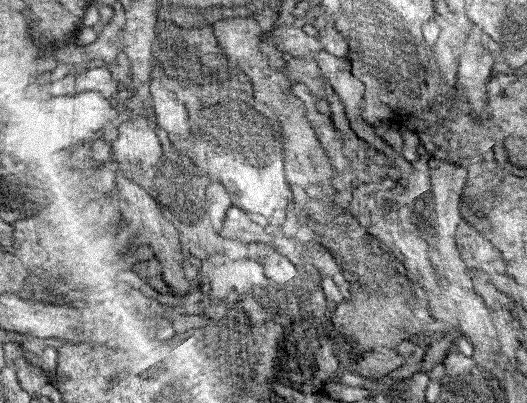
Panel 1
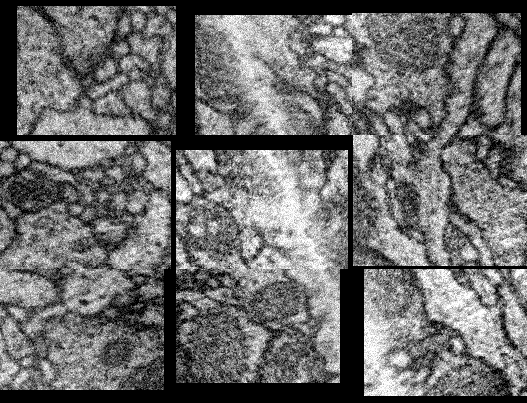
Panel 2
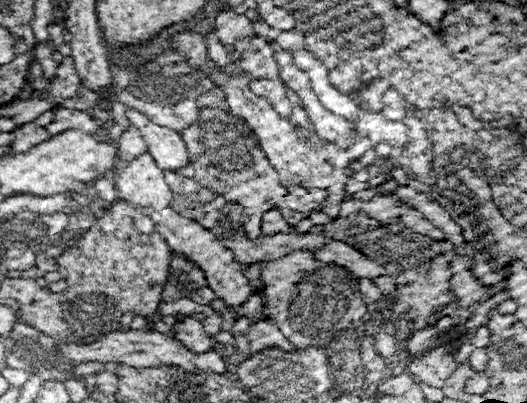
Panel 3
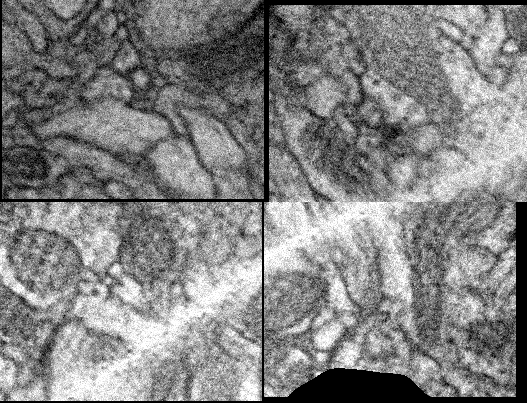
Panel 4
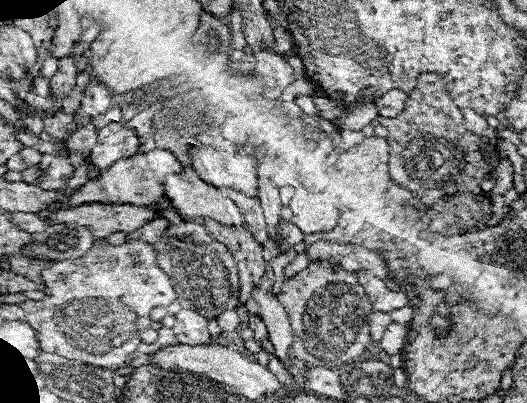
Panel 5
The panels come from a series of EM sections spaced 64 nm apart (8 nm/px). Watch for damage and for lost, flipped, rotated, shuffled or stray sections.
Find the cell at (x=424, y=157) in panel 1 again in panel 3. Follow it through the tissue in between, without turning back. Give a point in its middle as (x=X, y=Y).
(x=457, y=188)

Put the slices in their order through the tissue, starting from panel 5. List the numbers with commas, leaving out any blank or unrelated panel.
5, 4, 3, 1, 2

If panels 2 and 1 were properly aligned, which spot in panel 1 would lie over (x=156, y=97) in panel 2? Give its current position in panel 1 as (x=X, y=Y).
(x=116, y=79)

